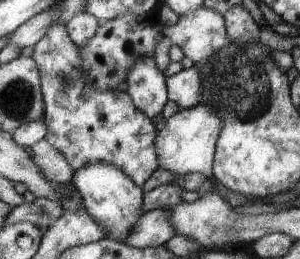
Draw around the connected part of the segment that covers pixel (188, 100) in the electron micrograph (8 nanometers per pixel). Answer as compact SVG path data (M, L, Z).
M192 66L167 77L168 97L181 109L190 109L200 104L200 73Z

